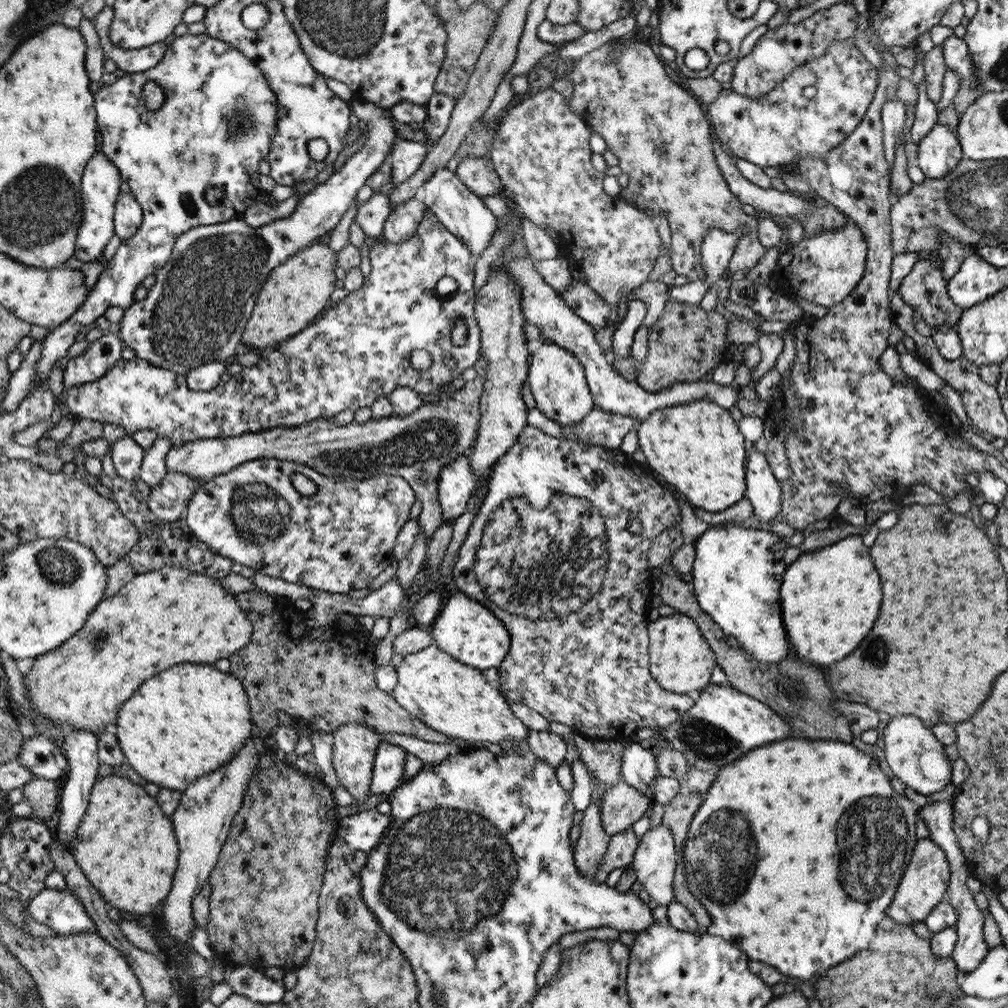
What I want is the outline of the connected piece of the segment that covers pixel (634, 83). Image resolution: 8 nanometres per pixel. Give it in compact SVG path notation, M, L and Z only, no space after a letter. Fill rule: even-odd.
M621 37L606 41L578 59L565 76L568 82L572 82L572 95L568 100L570 110L584 119L593 133L600 134L607 141L609 148L618 157L622 172L628 174L628 185L622 188L619 198L642 210L649 208L656 215L662 211L666 213L671 234L672 267L678 275L694 277L694 264L701 257L700 245L712 227L732 233L740 226L748 226L748 233L740 237L733 251L728 273L734 275L736 271L752 269L767 251L759 241L758 219L744 213L742 202L729 189L722 176L712 149L712 132L704 106L692 92L668 77L663 60L653 47L637 40L622 49L624 43L625 39ZM616 48L622 50L618 60L614 58Z

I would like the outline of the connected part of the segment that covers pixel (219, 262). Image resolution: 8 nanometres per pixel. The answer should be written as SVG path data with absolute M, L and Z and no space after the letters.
M354 98L352 111L368 126L364 145L324 183L320 183L306 197L302 197L290 216L254 229L242 218L236 218L223 223L198 226L187 230L178 238L171 254L171 261L156 274L156 284L150 288L146 298L136 301L130 309L124 310L122 329L118 336L123 340L124 346L135 351L134 356L154 366L176 371L178 375L188 376L192 369L212 361L232 361L245 349L242 330L250 320L254 300L259 298L258 294L272 271L294 257L301 249L316 243L320 236L329 234L342 220L342 216L346 214L364 182L380 166L388 163L388 152L398 135L394 123L396 120L390 110L386 111L375 104Z

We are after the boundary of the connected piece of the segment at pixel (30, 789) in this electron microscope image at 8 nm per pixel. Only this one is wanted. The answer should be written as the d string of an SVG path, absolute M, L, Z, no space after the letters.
M33 779L22 788L37 819L45 821L59 813L61 781Z

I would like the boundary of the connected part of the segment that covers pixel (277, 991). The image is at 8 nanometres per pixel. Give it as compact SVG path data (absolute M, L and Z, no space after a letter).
M244 965L227 967L224 972L225 982L232 992L262 1004L272 1004L283 1000L286 989L281 981L268 978L263 971Z

